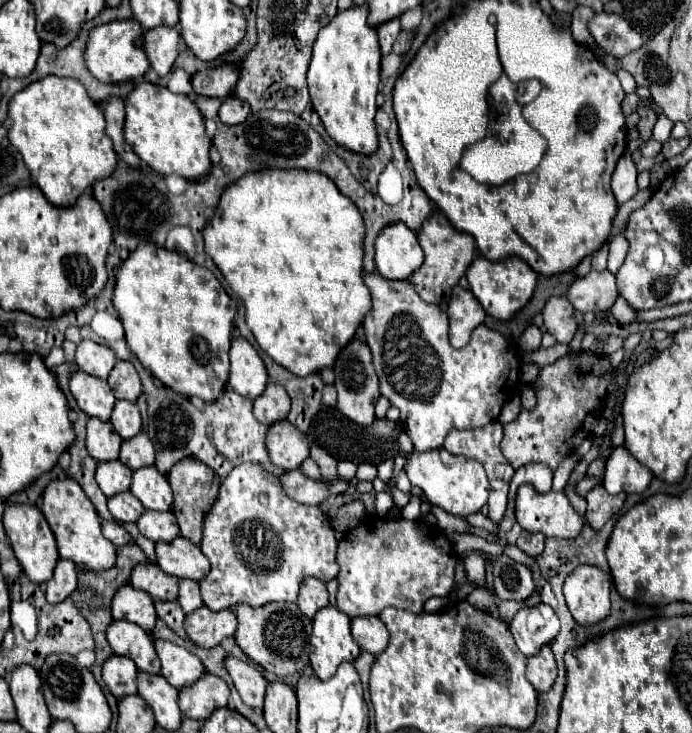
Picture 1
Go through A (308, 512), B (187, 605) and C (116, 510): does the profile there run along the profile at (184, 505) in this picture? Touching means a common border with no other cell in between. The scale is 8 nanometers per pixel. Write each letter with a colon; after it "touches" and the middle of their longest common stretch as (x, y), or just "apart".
A: touches (206, 511)
B: apart
C: apart

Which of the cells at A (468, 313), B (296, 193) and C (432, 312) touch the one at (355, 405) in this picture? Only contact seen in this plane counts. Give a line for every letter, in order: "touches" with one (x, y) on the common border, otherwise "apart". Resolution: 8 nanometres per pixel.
A: apart
B: touches (340, 349)
C: touches (374, 367)

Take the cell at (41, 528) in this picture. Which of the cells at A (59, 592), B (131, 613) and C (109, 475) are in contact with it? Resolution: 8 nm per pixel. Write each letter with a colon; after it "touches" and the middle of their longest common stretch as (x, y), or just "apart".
A: touches (52, 573)
B: apart
C: apart

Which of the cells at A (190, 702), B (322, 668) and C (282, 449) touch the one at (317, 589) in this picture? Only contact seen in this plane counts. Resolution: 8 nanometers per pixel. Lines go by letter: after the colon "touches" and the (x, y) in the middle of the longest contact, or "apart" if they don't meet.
A: apart
B: touches (319, 609)
C: apart

